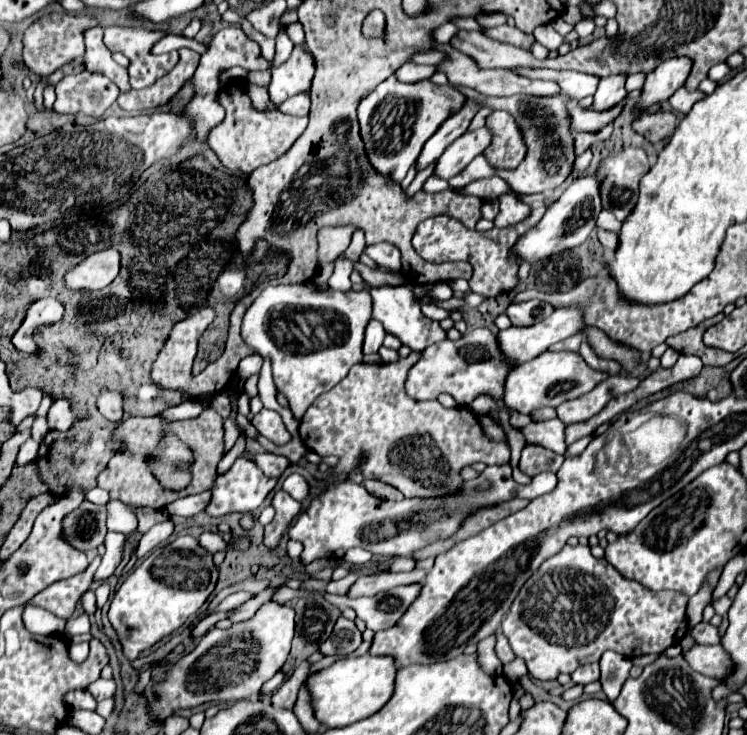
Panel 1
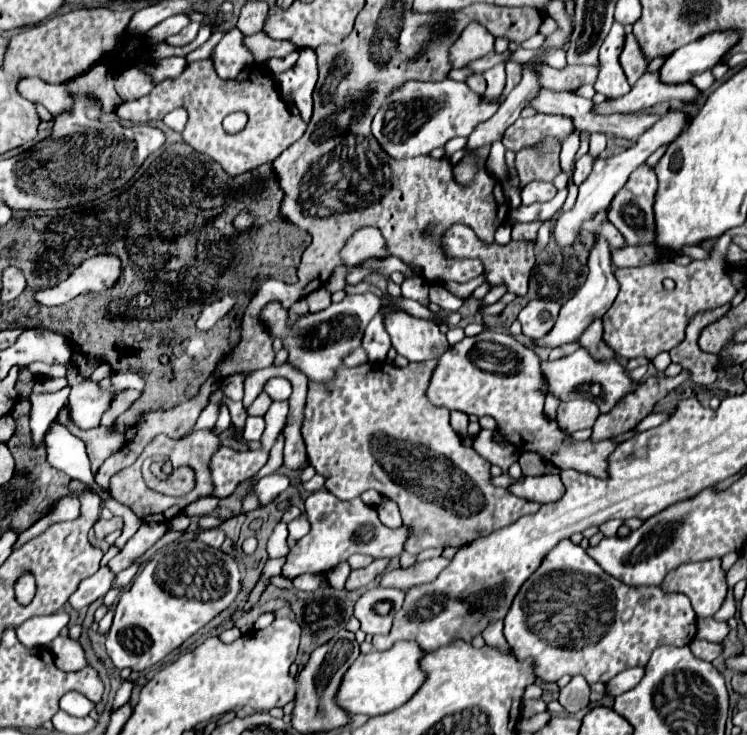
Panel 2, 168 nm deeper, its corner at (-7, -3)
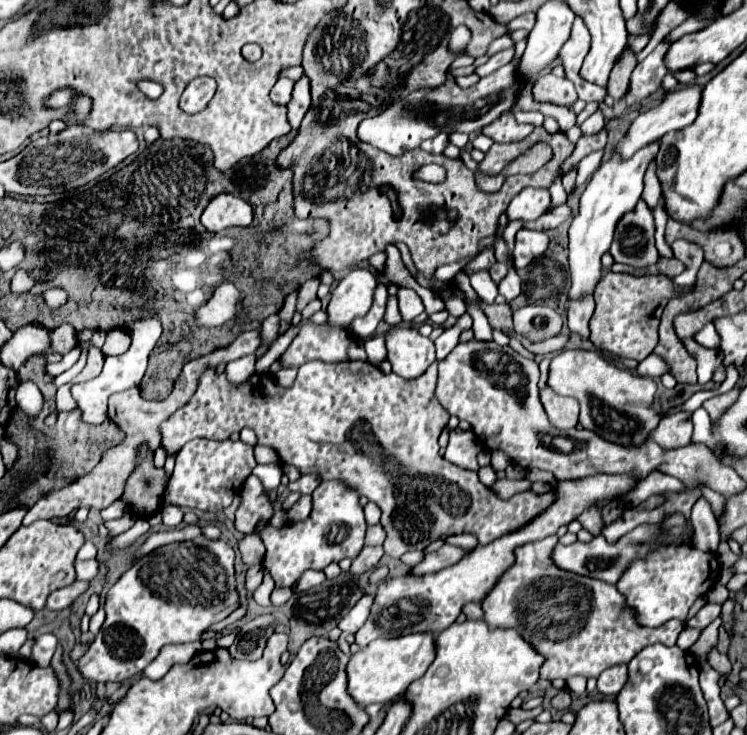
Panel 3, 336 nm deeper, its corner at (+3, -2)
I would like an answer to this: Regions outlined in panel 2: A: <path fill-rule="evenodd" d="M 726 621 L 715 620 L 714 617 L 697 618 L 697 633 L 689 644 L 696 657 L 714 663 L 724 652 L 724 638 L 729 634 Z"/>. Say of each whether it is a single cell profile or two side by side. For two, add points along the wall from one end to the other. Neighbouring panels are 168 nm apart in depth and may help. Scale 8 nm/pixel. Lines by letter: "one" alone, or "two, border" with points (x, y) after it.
A: two, border (696, 637), (709, 640), (722, 643)

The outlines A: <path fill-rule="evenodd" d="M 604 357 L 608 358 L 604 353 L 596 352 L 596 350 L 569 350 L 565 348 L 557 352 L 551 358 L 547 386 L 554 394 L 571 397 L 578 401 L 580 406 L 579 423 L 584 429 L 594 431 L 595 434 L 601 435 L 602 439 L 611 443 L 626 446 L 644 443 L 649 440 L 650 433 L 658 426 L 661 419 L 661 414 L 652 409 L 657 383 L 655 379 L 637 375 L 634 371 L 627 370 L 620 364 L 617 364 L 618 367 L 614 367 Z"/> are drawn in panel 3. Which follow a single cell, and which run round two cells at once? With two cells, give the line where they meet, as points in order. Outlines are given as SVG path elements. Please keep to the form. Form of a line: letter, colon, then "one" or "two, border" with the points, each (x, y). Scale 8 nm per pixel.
A: one

